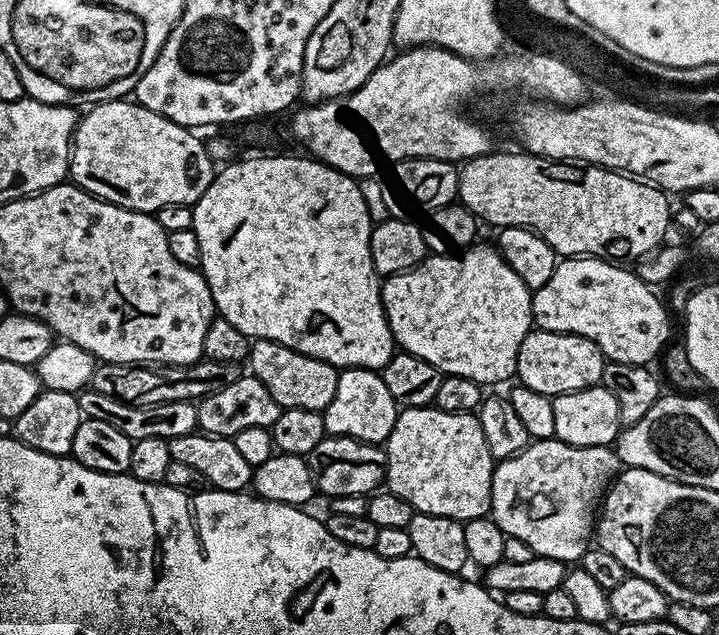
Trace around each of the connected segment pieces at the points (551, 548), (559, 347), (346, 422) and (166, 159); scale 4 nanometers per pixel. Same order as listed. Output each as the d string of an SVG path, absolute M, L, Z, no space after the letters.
M555 438L532 440L519 454L493 467L491 519L505 536L522 538L537 556L579 561L593 539L604 494L621 468L608 446L579 448Z
M533 330L522 338L516 359L515 379L525 388L538 390L538 394L561 396L597 387L605 363L606 357L600 347L586 338L565 332Z
M345 368L340 372L334 399L326 406L324 430L329 436L345 436L358 442L383 445L394 430L398 405L390 398L386 382L379 371L371 368Z
M128 98L119 100L103 100L101 104L91 105L88 112L79 117L76 125L76 134L72 137L72 159L70 161L70 180L71 183L77 184L79 188L89 192L91 196L96 196L100 200L105 200L111 204L117 204L123 208L128 208L132 212L146 212L155 214L162 206L174 206L175 204L194 205L202 194L206 194L206 186L210 186L214 175L214 162L208 156L208 150L205 141L199 140L195 131L183 128L180 124L170 122L162 114L154 114L154 110L146 110L141 104L133 102Z

